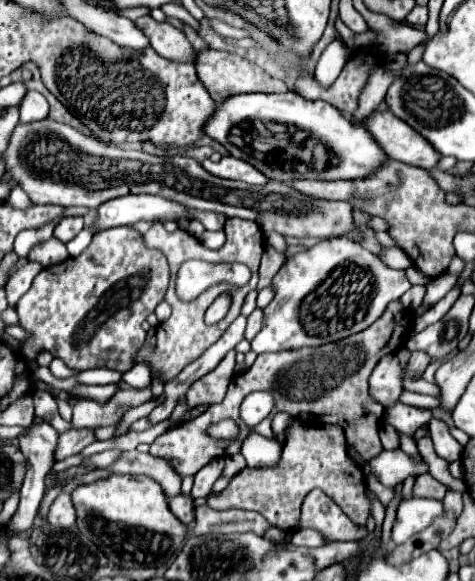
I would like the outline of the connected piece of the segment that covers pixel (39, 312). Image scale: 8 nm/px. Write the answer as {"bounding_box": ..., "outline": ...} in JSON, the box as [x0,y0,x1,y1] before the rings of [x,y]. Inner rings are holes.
{"bounding_box":[16,226,170,372],"outline":[[[132,226],[108,228],[98,232],[92,244],[76,258],[68,258],[56,266],[44,268],[32,282],[32,288],[18,300],[16,312],[20,326],[28,332],[26,344],[22,344],[22,354],[34,360],[44,348],[52,356],[64,360],[74,372],[90,368],[110,368],[128,370],[140,346],[146,340],[142,322],[154,312],[154,308],[164,300],[170,284],[170,268],[166,256],[160,250],[152,250],[144,244],[144,238]]]}

